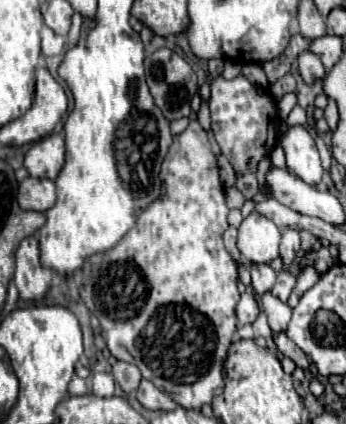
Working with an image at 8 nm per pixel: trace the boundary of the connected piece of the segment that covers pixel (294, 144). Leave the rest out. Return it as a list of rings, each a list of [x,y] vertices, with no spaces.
[[[296,125],[296,127],[290,127],[280,141],[286,151],[288,171],[292,175],[298,175],[298,179],[302,179],[304,183],[310,183],[312,187],[316,187],[322,179],[324,169],[320,165],[320,155],[310,133],[304,127]]]

